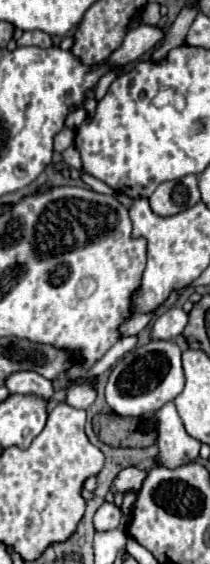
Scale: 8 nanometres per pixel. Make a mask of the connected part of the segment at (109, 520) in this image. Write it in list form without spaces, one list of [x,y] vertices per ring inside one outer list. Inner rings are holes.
[[[104,501],[104,503],[96,509],[96,513],[94,513],[94,527],[96,527],[98,531],[110,531],[110,529],[118,527],[120,517],[122,517],[120,507],[114,505],[114,503]]]

